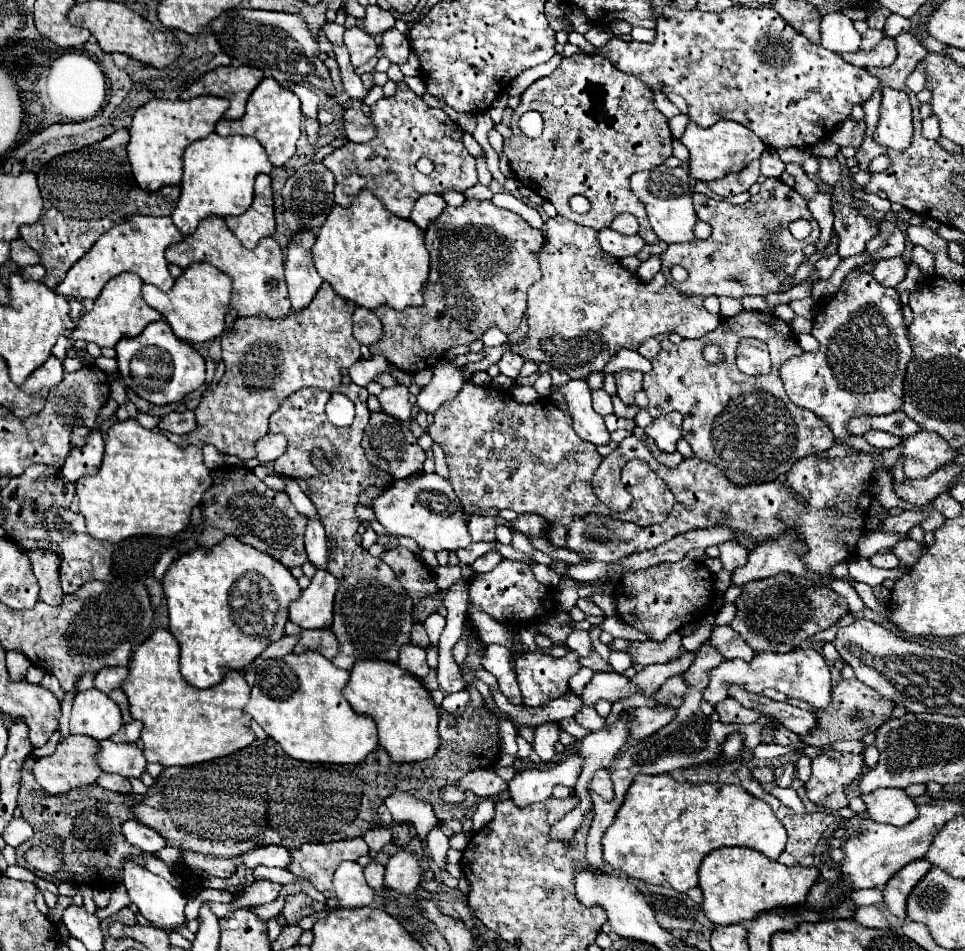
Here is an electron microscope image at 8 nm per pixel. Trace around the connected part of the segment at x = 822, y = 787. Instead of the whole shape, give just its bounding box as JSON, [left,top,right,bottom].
[806,751,864,811]

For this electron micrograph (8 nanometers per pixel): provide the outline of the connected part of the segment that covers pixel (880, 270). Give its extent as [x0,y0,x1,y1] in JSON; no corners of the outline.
[872,257,906,287]

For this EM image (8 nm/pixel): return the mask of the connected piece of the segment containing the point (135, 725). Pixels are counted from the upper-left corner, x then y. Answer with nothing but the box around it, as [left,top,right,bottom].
[112,721,142,743]

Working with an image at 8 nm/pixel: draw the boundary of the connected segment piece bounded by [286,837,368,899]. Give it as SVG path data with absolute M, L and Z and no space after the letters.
M364 839L336 843L306 843L292 851L292 861L286 867L294 877L310 881L326 899L334 897L332 875L342 861L356 861L368 853Z

